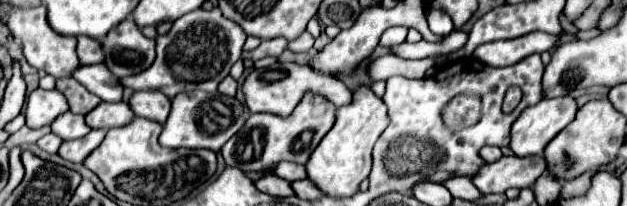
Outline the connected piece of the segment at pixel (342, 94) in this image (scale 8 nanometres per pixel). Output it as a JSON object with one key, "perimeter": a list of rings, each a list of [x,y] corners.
{"perimeter":[[[275,63],[267,69],[253,69],[251,75],[247,75],[243,83],[243,93],[245,93],[245,105],[249,107],[251,113],[273,113],[277,117],[287,117],[297,103],[305,97],[305,93],[313,93],[319,97],[325,97],[331,101],[335,107],[347,105],[351,101],[351,91],[347,85],[329,75],[329,73],[319,73],[311,65],[299,65],[299,63]]]}

